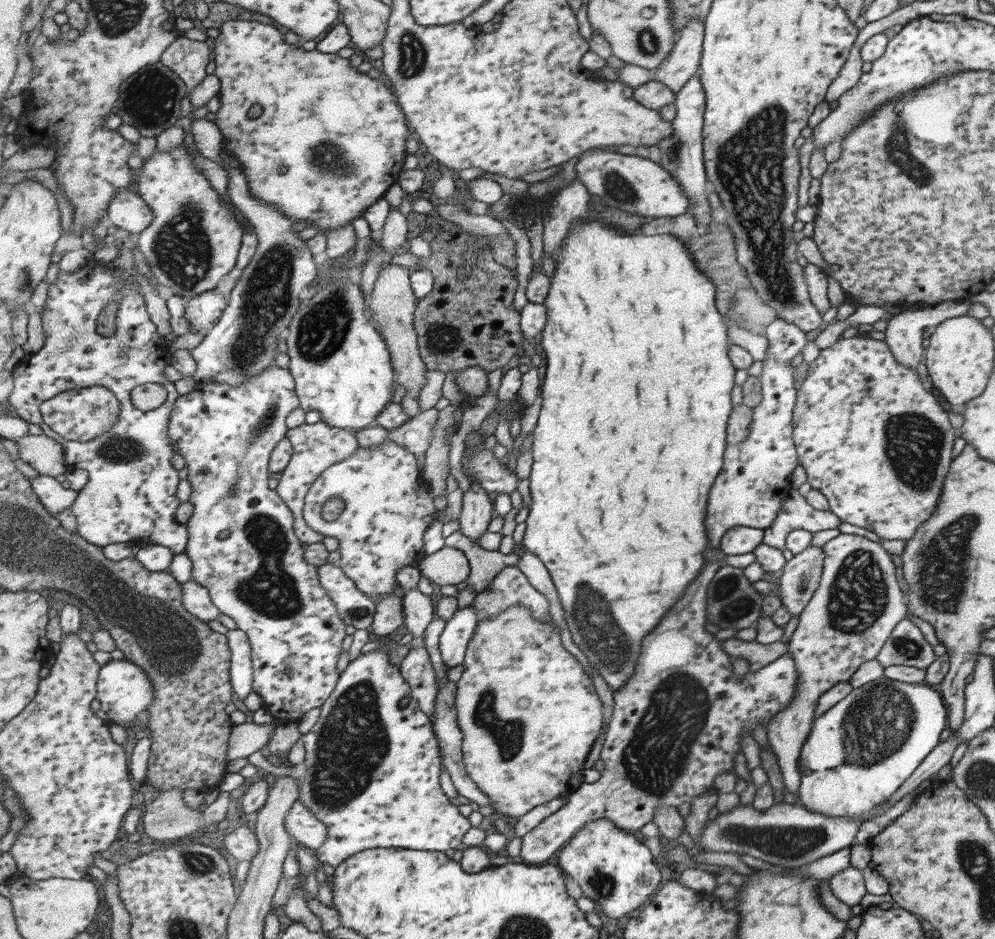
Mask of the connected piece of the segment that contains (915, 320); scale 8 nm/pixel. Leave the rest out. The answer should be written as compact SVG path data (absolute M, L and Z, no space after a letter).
M968 297L961 301L947 301L926 305L921 309L905 309L905 311L892 315L892 317L887 320L886 329L883 331L885 336L884 343L889 347L896 362L907 368L915 369L918 362L921 362L921 359L924 358L923 350L921 349L921 334L923 334L923 330L935 328L948 318L965 315L970 304L971 300Z

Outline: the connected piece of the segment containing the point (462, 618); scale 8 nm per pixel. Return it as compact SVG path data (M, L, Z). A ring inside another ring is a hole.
M473 606L457 610L455 616L447 622L440 638L439 650L445 666L449 669L464 665L470 640L475 637L479 616Z

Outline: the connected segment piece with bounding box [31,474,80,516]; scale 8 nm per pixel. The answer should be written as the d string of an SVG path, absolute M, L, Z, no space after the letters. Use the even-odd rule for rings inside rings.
M39 474L31 481L32 486L35 487L35 494L55 516L58 516L62 510L73 506L80 495L80 491L65 488L59 479L51 475Z

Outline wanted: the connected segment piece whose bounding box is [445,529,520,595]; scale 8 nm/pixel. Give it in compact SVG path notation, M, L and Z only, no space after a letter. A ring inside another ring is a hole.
M460 529L445 537L445 546L459 548L465 552L469 566L471 566L471 574L469 574L467 584L478 595L492 584L495 577L504 568L518 564L520 561L520 556L516 553L503 554L499 551L489 551L479 547L461 533Z

